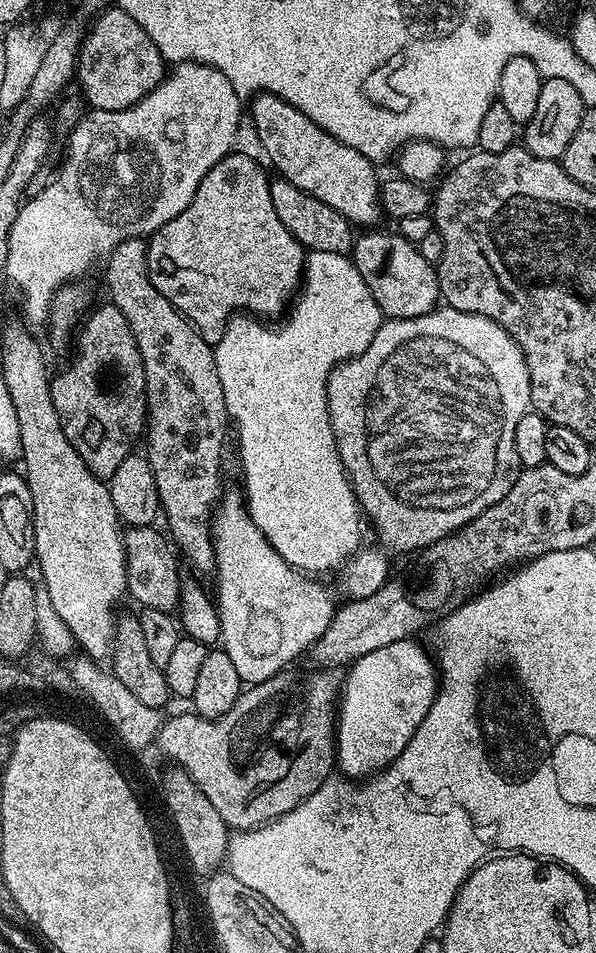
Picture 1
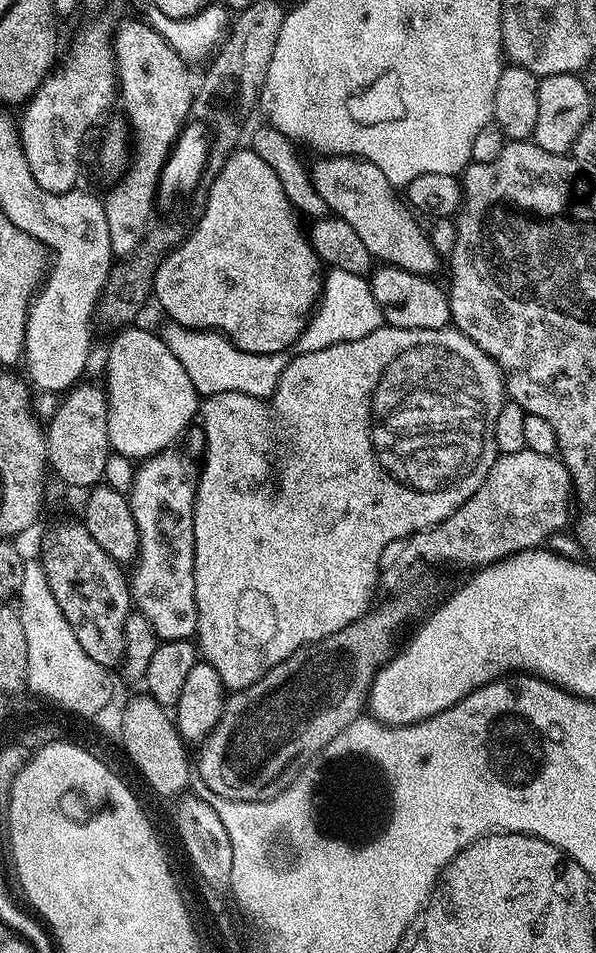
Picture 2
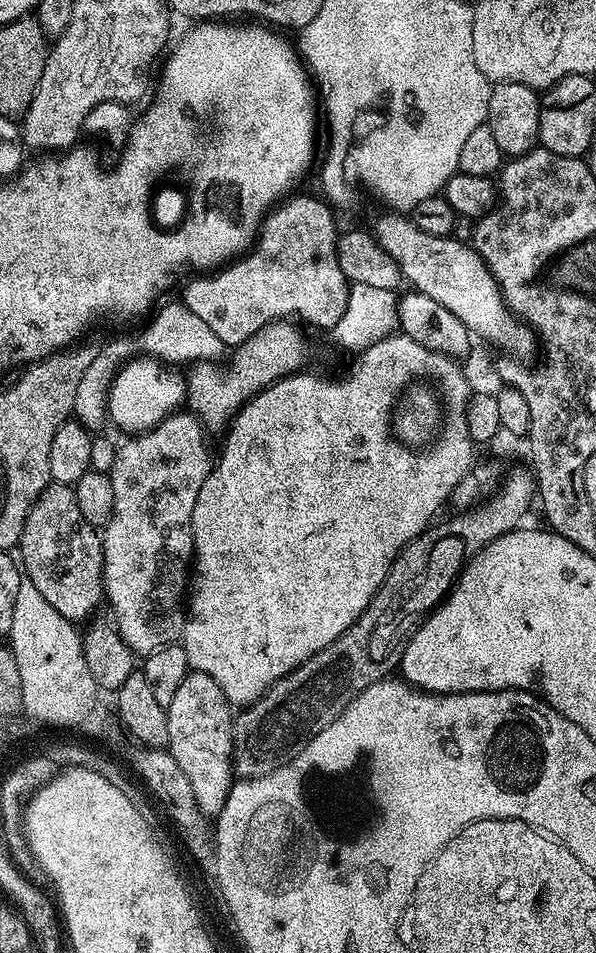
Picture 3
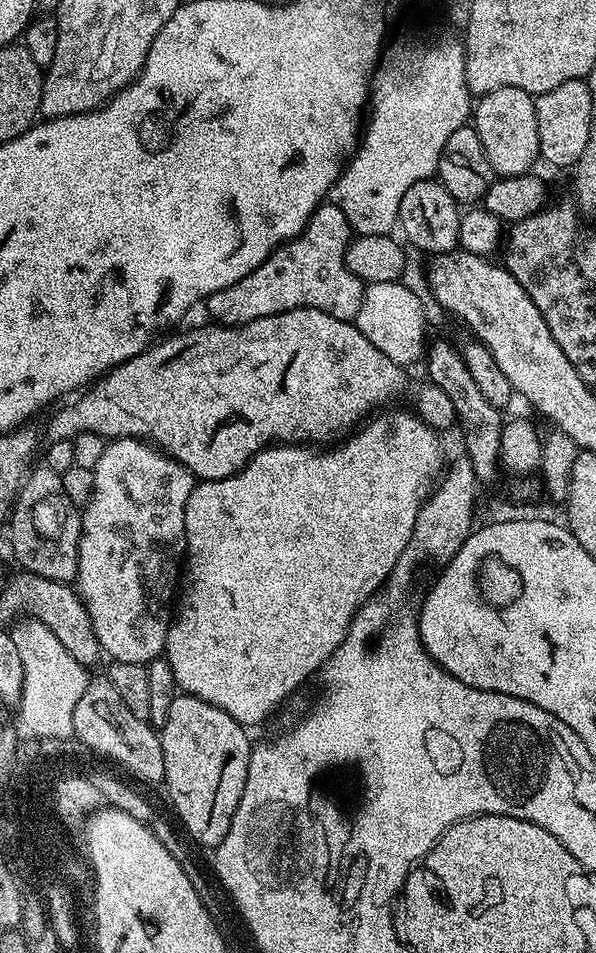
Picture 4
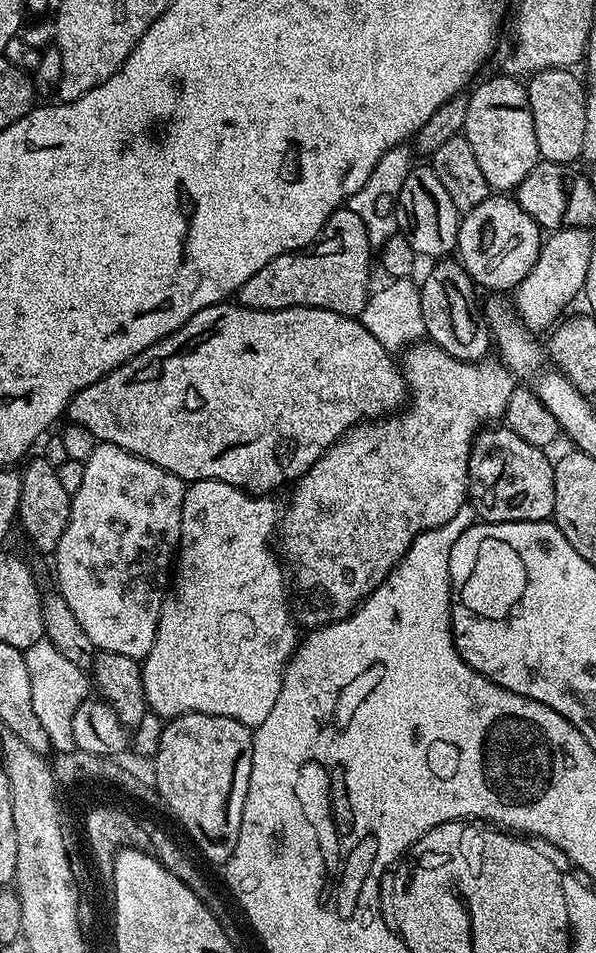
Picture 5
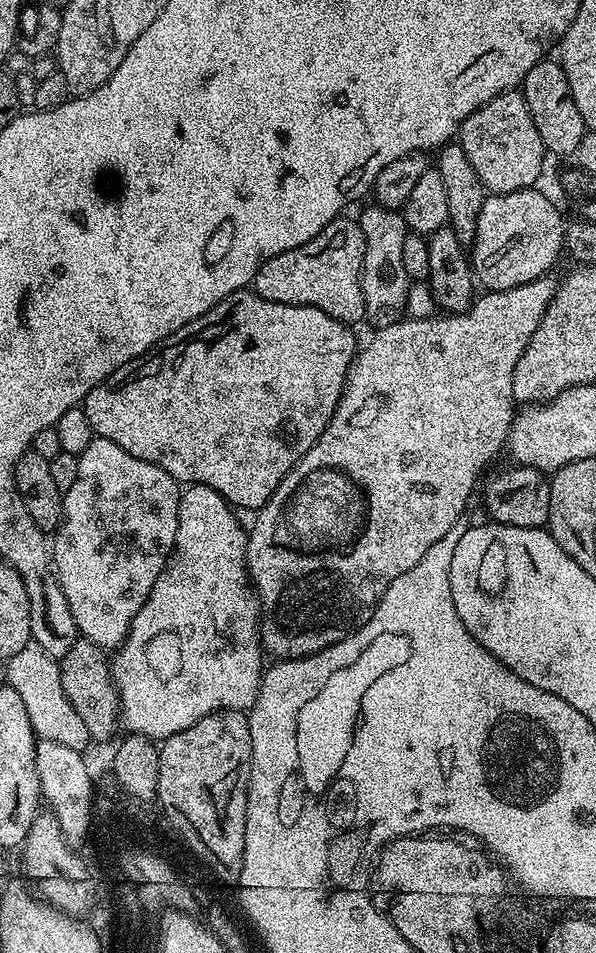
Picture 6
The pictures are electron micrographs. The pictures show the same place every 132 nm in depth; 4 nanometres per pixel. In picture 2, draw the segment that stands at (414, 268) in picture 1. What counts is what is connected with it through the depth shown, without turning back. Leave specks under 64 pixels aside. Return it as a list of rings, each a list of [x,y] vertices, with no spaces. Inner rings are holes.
[[[381,263],[371,273],[370,283],[374,302],[378,302],[380,312],[384,315],[384,324],[394,328],[413,328],[414,330],[438,330],[449,327],[452,311],[448,294],[434,281],[435,279],[420,276],[417,272],[411,272],[406,268]]]

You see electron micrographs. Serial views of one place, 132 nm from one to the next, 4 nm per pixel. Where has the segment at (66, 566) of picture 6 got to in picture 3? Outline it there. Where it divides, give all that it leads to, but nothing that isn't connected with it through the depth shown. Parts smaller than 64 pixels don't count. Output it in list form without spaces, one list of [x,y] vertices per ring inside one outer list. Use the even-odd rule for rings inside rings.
[[[176,410],[168,416],[160,425],[149,427],[148,431],[133,435],[132,440],[128,440],[125,444],[121,443],[116,450],[114,458],[114,466],[108,473],[110,482],[114,488],[114,510],[112,517],[108,519],[107,524],[102,529],[102,547],[104,549],[104,594],[106,604],[112,607],[112,612],[116,615],[114,619],[114,627],[120,636],[126,642],[126,646],[130,646],[130,650],[137,657],[143,658],[150,655],[154,650],[158,650],[167,644],[177,643],[181,639],[184,630],[184,621],[186,619],[186,585],[190,580],[190,565],[194,560],[192,551],[192,515],[194,514],[194,506],[198,502],[198,490],[202,490],[202,486],[206,482],[206,478],[212,473],[214,463],[213,457],[208,457],[208,444],[204,441],[206,437],[206,429],[191,411]]]

